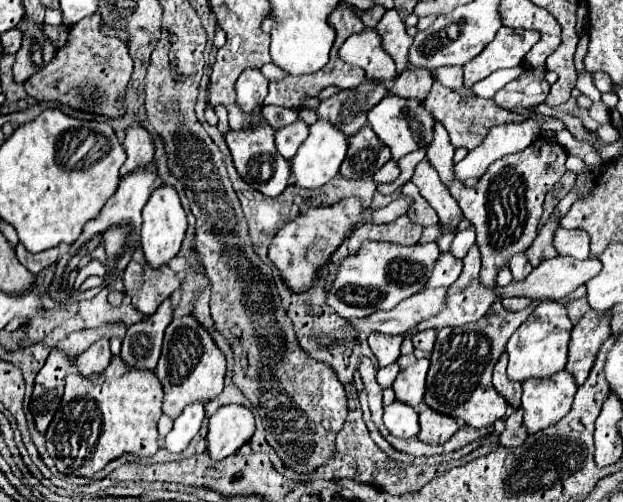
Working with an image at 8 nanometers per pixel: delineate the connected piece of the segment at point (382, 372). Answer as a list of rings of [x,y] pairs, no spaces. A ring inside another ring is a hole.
[[[393,362],[393,364],[385,366],[385,368],[379,368],[377,382],[381,384],[381,388],[389,388],[393,384],[393,380],[397,378],[397,374],[399,374],[399,362]]]

